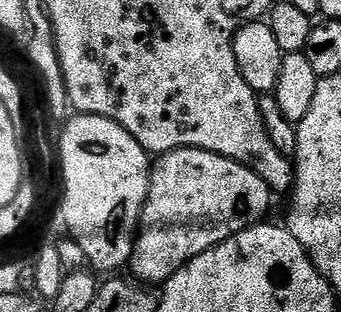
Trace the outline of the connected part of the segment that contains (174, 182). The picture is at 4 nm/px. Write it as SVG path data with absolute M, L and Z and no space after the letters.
M179 148L157 160L150 168L148 197L140 215L143 231L132 245L130 269L137 281L160 286L198 254L261 223L274 193L246 166L206 150Z

